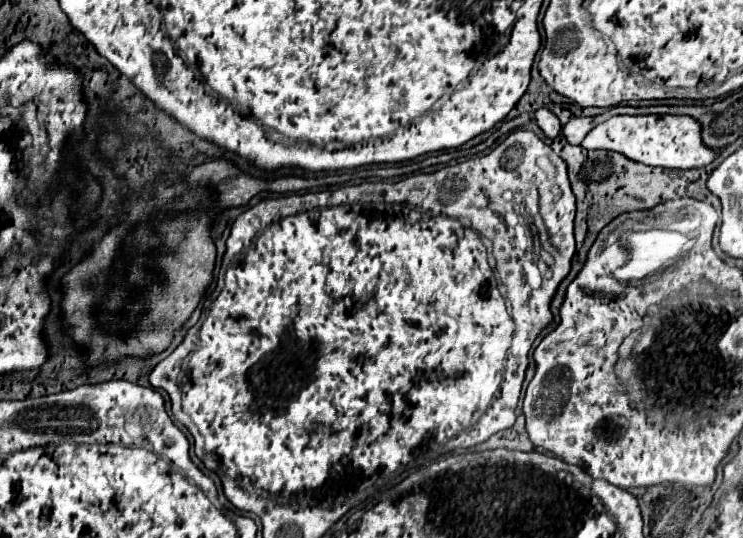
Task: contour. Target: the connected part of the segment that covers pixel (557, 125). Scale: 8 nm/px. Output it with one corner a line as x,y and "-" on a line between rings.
539,108
539,110
535,112
535,122
537,122
537,126
543,130
543,134
545,134
547,138
555,138
555,136
559,136
559,132
561,132
561,122
559,122
557,116
555,116
551,110
547,110
547,108

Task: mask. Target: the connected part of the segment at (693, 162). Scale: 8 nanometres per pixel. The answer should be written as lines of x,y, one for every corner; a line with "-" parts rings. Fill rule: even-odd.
613,116
595,126
581,142
585,150
611,150
619,152
633,162
661,168
701,168
711,164
719,152
705,148
701,142
701,126
693,118
675,116

